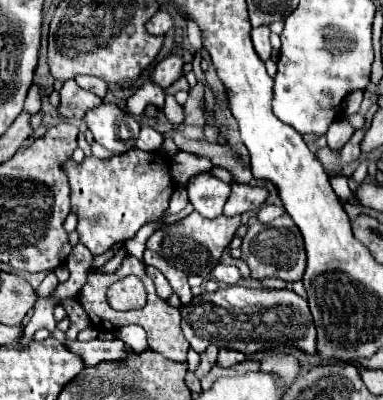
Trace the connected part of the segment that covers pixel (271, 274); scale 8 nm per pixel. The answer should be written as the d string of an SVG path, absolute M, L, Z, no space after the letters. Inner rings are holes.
M289 214L279 216L271 224L259 222L255 216L249 218L247 222L247 234L243 236L241 244L243 260L247 262L251 270L251 278L261 280L261 278L281 278L285 282L297 282L303 278L305 272L305 246L299 228L291 220Z

